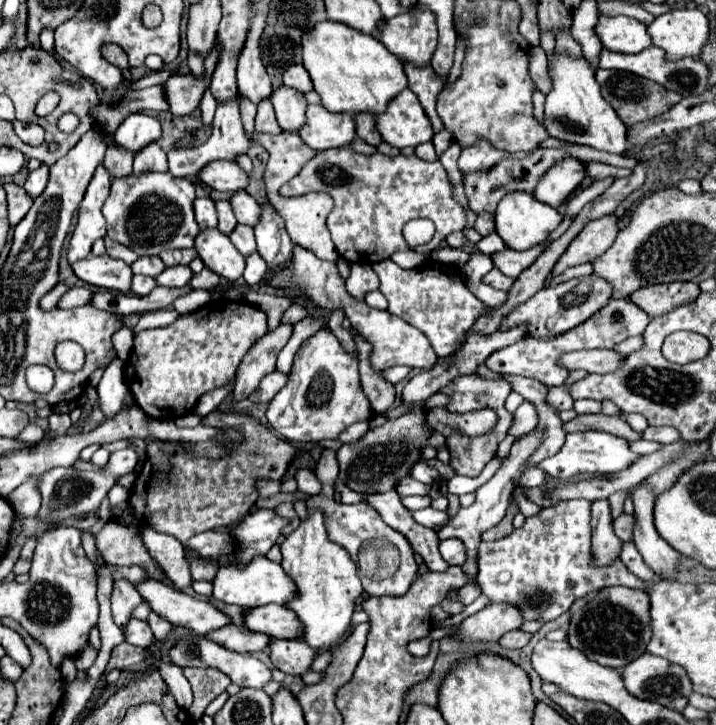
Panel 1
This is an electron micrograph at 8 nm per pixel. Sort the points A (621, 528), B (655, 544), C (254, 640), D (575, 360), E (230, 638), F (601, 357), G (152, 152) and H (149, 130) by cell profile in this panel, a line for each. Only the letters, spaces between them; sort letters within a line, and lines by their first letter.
A
B
C E
D F
G
H

